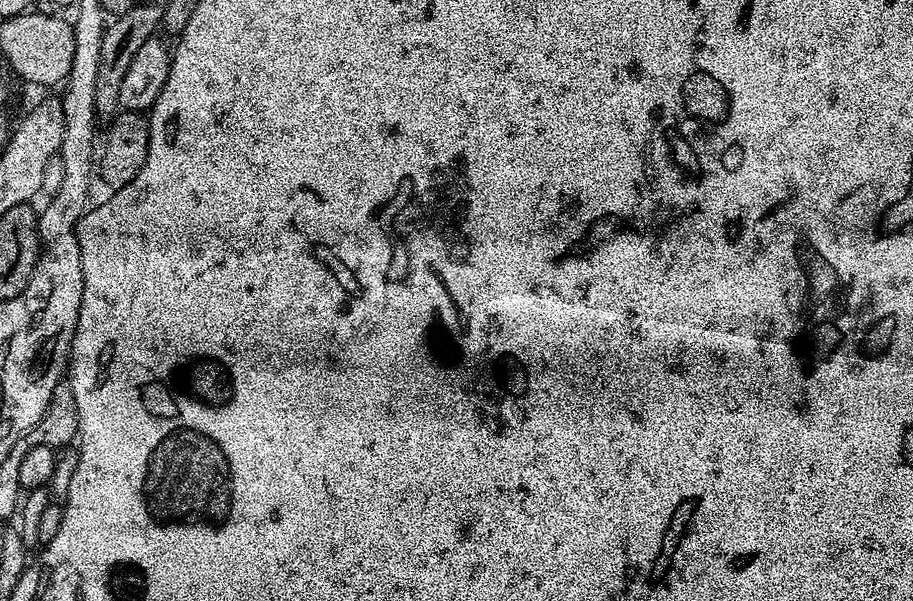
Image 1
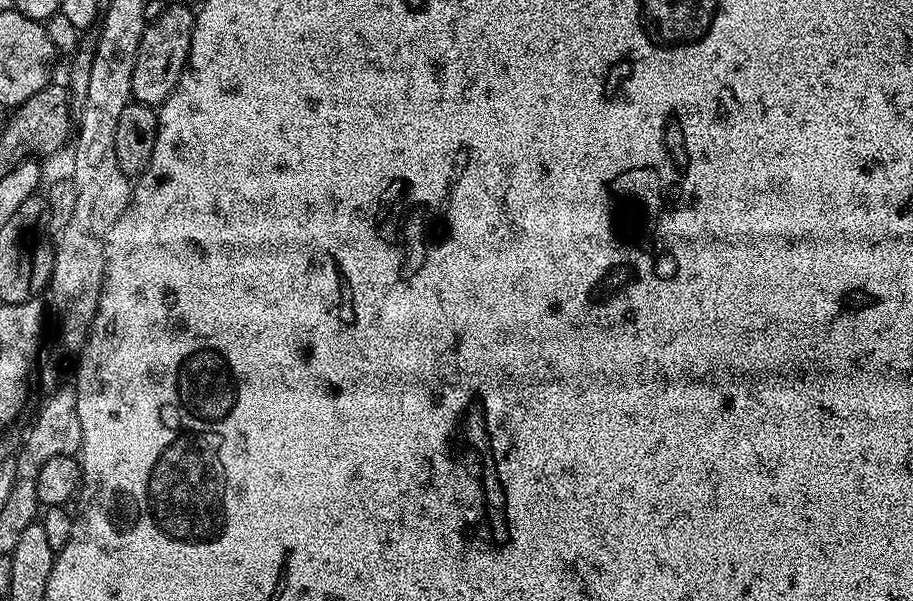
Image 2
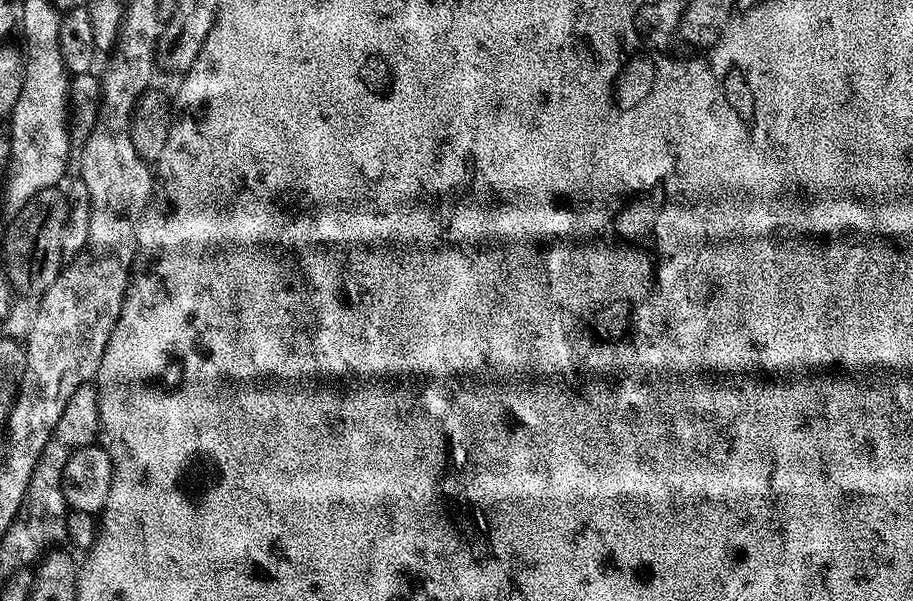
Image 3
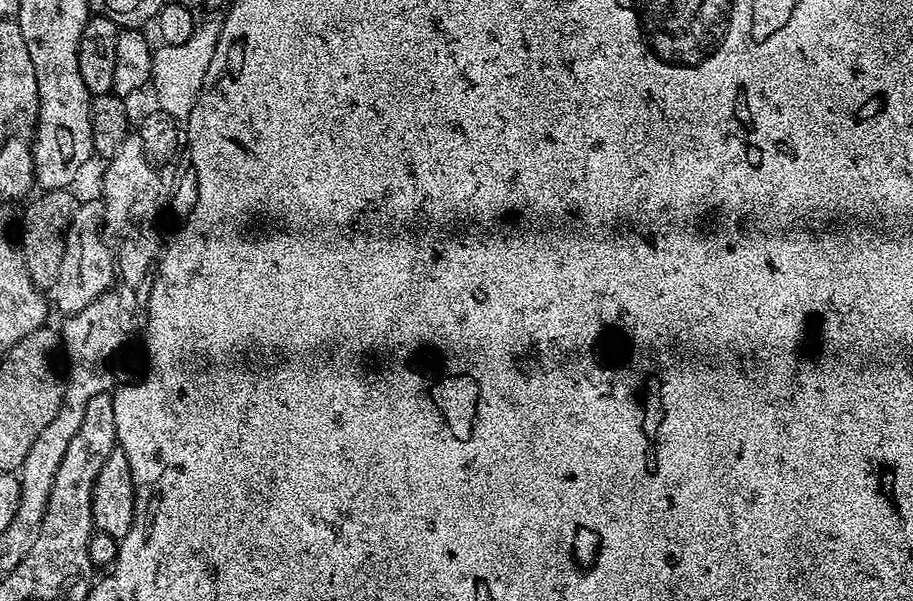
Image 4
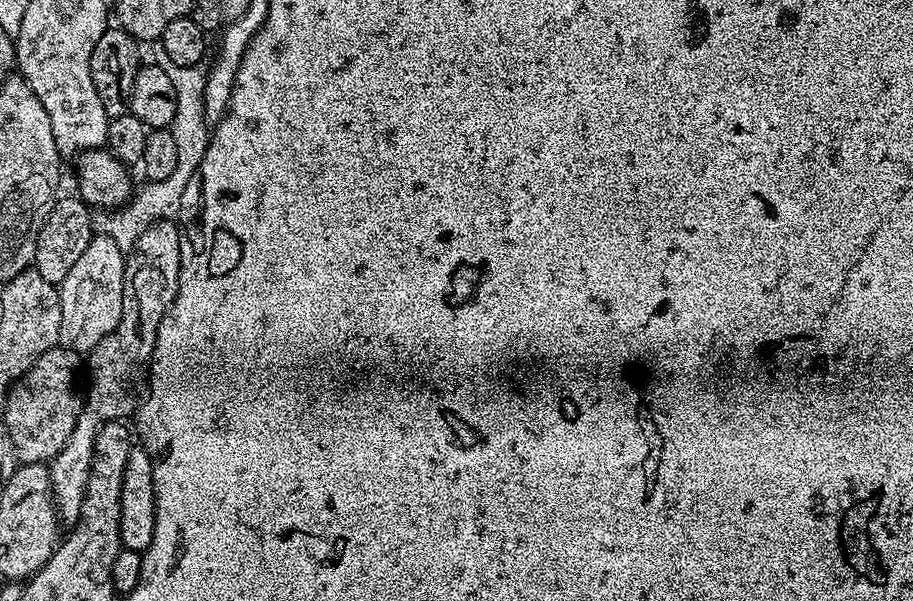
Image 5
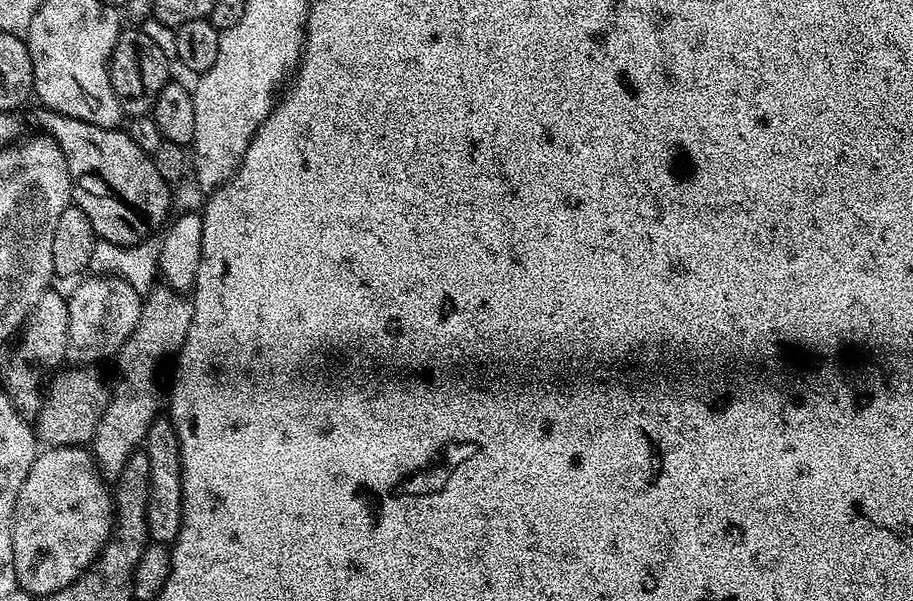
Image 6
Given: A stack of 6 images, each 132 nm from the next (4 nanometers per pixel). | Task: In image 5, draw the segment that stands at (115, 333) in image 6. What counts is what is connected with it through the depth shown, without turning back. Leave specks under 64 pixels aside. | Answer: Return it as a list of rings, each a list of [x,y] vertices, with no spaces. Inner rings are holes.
[[[107,234],[93,235],[82,258],[70,266],[70,274],[58,285],[62,306],[59,347],[87,354],[111,337],[122,318],[126,252]]]

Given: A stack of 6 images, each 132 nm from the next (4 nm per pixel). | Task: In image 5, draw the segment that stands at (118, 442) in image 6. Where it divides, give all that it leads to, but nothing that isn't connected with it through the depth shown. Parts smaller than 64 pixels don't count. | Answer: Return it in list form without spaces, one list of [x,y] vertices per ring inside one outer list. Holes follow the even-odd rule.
[[[149,226],[147,230],[136,239],[130,255],[124,266],[124,293],[122,294],[122,318],[118,326],[112,332],[109,339],[100,343],[97,348],[92,349],[86,356],[86,376],[88,372],[88,384],[92,389],[82,400],[82,407],[78,414],[78,422],[74,422],[74,430],[66,442],[64,449],[56,455],[47,465],[48,477],[52,479],[50,489],[55,507],[58,509],[59,517],[67,522],[74,522],[80,516],[80,507],[84,501],[84,487],[89,476],[92,475],[92,455],[94,454],[94,438],[98,430],[106,422],[111,420],[127,421],[135,413],[138,407],[138,396],[132,393],[132,379],[140,367],[147,365],[152,358],[152,351],[156,345],[158,326],[162,318],[167,316],[172,309],[174,298],[178,294],[178,282],[180,281],[180,232],[172,226],[160,226],[156,228]]]

